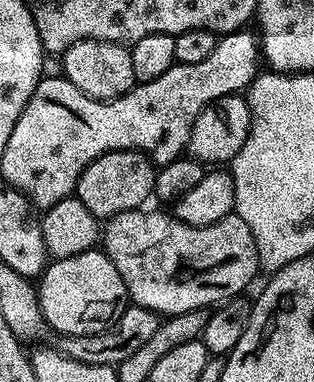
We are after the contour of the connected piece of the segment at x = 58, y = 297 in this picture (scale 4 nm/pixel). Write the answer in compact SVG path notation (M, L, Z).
M102 250L53 259L39 277L38 291L45 325L61 337L98 334L116 323L130 304L118 266Z

